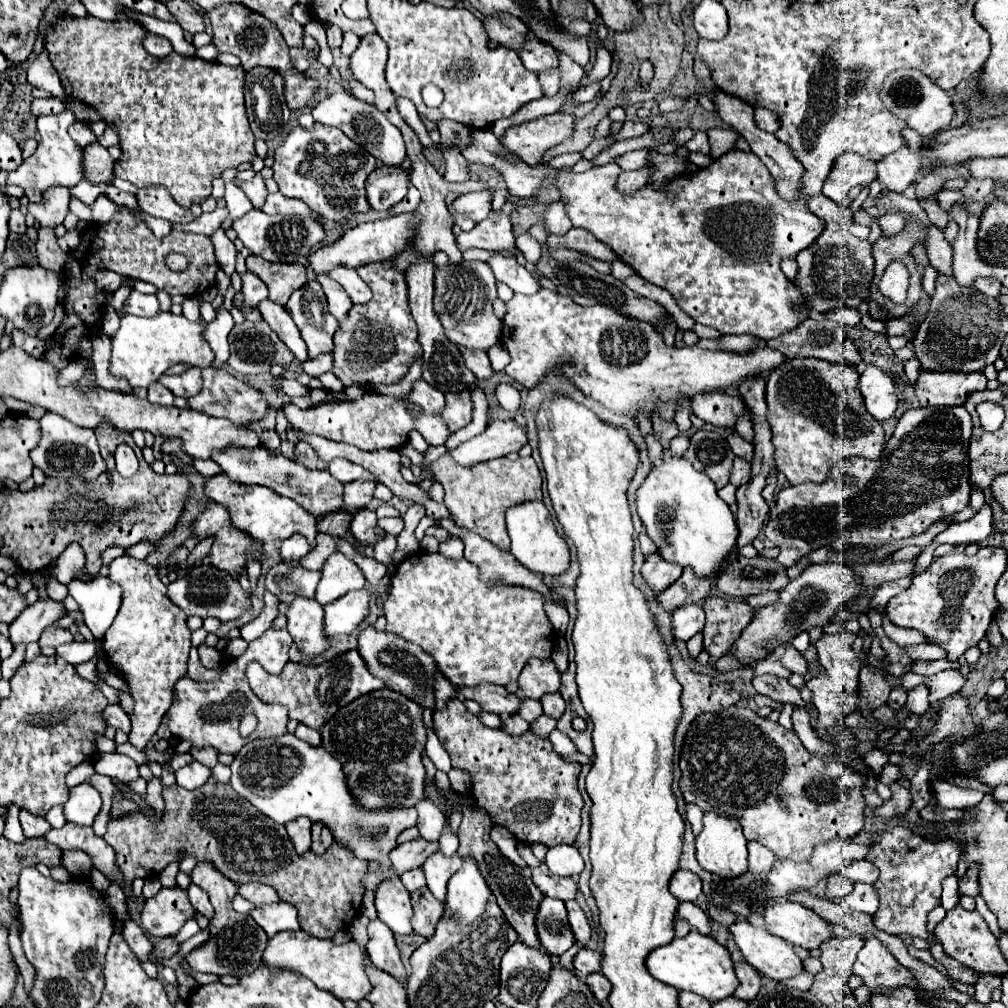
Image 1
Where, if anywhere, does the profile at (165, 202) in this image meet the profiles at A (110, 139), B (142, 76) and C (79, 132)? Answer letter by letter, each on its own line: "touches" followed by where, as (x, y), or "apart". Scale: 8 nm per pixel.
A: apart
B: touches (167, 194)
C: apart

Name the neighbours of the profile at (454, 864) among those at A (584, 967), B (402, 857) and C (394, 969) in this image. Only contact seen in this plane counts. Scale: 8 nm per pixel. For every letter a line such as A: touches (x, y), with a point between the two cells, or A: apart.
A: apart
B: touches (428, 857)
C: apart

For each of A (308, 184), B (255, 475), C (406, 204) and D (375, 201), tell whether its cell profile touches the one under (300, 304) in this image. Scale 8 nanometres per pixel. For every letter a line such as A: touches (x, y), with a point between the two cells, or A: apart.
A: apart
B: apart
C: apart
D: apart

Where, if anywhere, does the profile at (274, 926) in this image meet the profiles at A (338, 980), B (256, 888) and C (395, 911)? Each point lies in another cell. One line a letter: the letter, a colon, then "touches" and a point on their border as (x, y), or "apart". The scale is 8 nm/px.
A: touches (283, 931)
B: touches (268, 903)
C: apart

